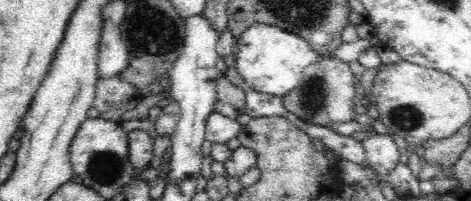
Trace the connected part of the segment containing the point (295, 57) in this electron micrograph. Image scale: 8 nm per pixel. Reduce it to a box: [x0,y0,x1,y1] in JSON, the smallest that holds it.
[237,24,321,97]

